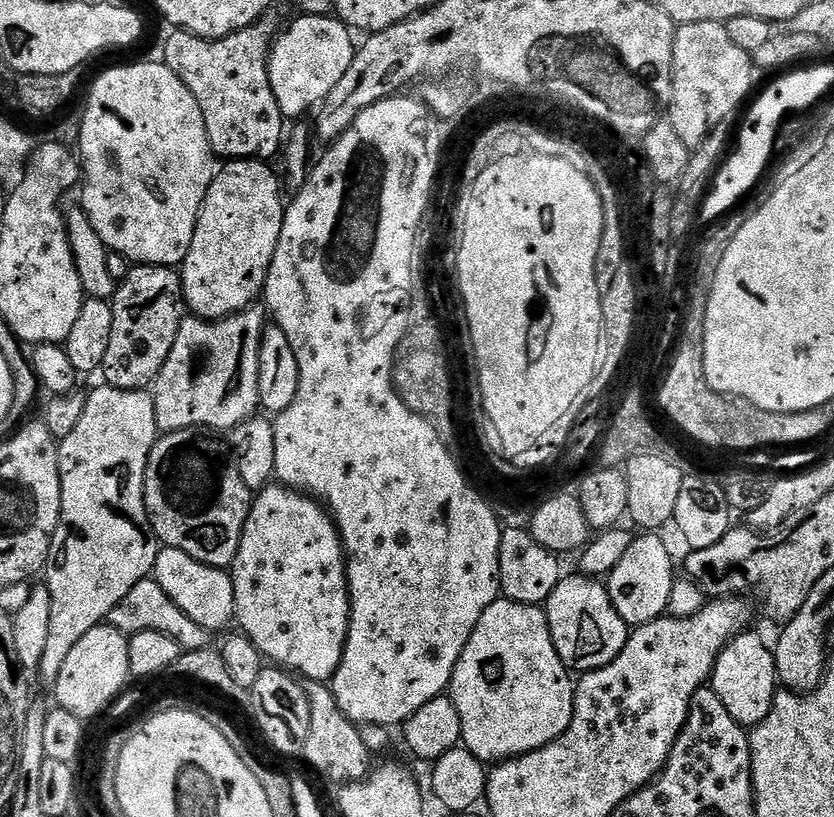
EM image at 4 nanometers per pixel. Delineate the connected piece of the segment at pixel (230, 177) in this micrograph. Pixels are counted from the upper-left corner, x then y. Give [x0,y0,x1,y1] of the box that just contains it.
[179,158,286,320]

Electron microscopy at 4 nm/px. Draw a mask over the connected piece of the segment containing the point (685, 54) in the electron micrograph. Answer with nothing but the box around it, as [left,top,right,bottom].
[666,22,753,150]

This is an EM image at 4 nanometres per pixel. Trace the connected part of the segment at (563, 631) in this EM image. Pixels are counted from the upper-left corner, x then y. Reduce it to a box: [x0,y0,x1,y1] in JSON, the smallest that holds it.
[546,575,629,674]

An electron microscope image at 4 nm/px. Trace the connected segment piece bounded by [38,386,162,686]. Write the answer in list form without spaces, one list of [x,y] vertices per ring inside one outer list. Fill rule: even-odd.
[[[99,386],[100,388],[91,389],[88,392],[88,401],[86,410],[82,410],[82,419],[66,439],[59,441],[60,446],[60,477],[62,478],[62,510],[60,511],[60,521],[52,535],[50,542],[50,554],[48,563],[44,565],[42,573],[50,590],[50,631],[48,631],[46,641],[46,651],[42,654],[42,662],[38,669],[40,680],[48,686],[54,686],[58,682],[58,674],[62,674],[62,666],[66,663],[66,658],[70,655],[70,650],[81,640],[85,634],[90,634],[108,619],[108,615],[126,598],[126,593],[133,586],[138,586],[138,582],[149,579],[153,575],[156,559],[162,547],[156,535],[152,533],[150,518],[146,510],[146,498],[144,497],[144,479],[146,478],[146,466],[152,453],[152,447],[155,446],[158,439],[158,429],[156,426],[156,415],[154,414],[154,402],[152,401],[152,392],[148,390],[122,390],[121,388],[109,388]]]

